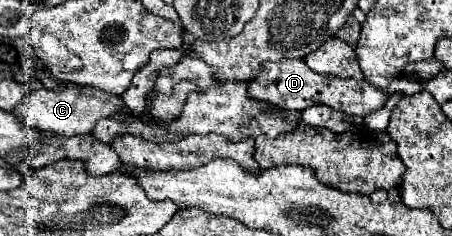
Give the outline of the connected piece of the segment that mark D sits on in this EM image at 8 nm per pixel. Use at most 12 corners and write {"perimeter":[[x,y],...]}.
{"perimeter":[[301,58],[265,62],[251,98],[301,112],[325,104],[365,118],[393,92],[423,90],[397,78],[387,90],[325,78]]}

